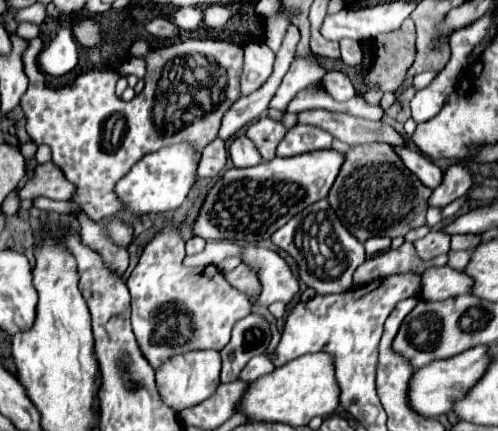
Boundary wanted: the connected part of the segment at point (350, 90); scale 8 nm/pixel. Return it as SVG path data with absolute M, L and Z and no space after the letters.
M326 72L326 76L322 78L326 90L338 100L338 102L346 102L352 96L356 96L356 90L350 82L350 78L342 72Z

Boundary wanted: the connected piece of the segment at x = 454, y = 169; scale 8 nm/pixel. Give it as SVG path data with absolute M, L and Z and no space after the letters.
M452 164L444 174L442 184L432 190L428 206L444 208L446 204L464 196L470 186L472 186L472 172L466 168L466 164Z

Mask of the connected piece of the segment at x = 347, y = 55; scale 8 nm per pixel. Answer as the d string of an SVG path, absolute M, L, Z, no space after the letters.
M342 38L340 40L340 52L342 52L344 64L348 64L348 66L358 66L362 62L362 50L360 50L360 44L356 40Z

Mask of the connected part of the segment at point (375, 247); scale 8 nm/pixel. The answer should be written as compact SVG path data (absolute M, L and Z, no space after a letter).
M370 238L370 240L364 244L364 248L366 248L366 256L370 258L370 256L376 256L376 254L388 250L388 248L390 248L390 240L388 240L388 238Z

